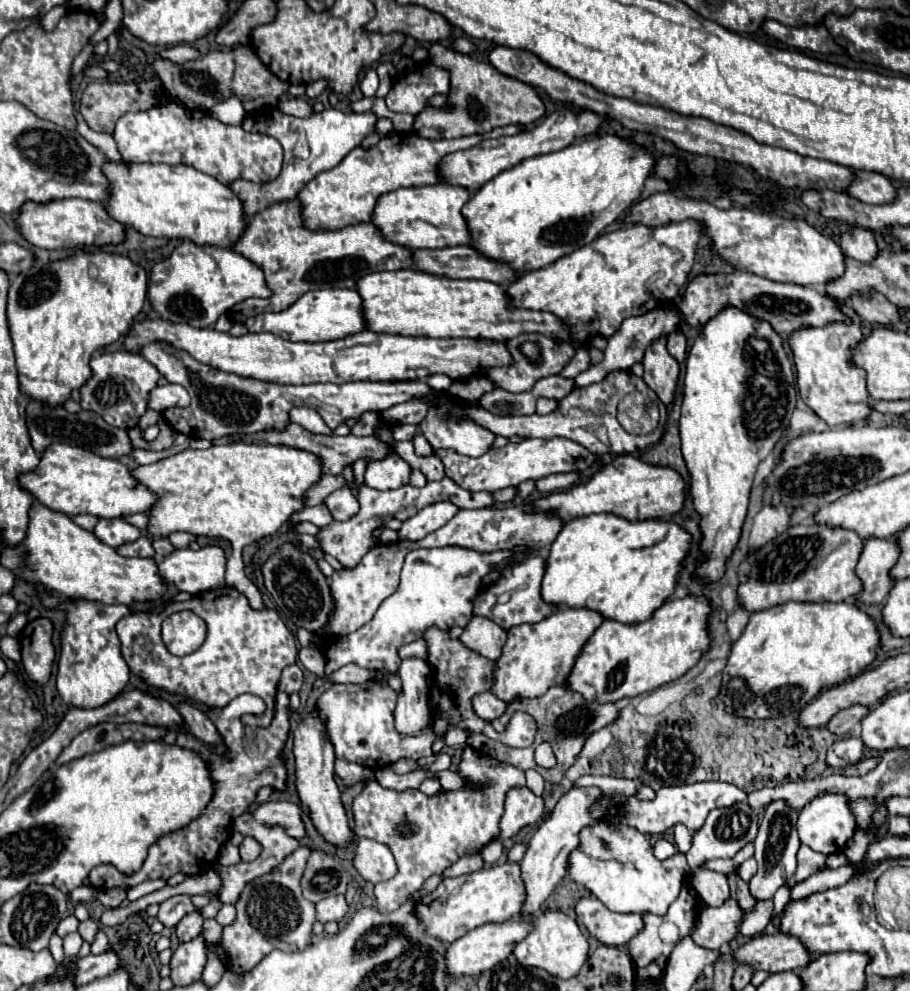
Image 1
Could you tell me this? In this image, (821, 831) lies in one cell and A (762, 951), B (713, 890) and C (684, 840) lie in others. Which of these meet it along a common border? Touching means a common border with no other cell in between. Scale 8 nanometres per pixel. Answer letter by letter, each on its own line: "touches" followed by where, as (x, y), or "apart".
A: apart
B: apart
C: apart

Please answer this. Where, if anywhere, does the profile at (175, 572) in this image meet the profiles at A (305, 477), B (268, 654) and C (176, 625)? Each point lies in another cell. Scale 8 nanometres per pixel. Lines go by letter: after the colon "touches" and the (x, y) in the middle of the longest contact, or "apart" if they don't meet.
A: touches (225, 572)
B: touches (207, 590)
C: apart

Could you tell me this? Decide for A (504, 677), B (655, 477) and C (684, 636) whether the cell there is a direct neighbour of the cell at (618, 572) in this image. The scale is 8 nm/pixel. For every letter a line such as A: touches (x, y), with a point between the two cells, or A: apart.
A: touches (583, 607)
B: touches (620, 515)
C: touches (642, 620)

